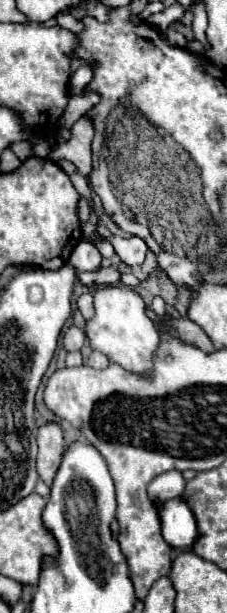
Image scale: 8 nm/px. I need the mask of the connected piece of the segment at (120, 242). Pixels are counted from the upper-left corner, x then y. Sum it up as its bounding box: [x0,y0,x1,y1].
[105,233,149,265]

